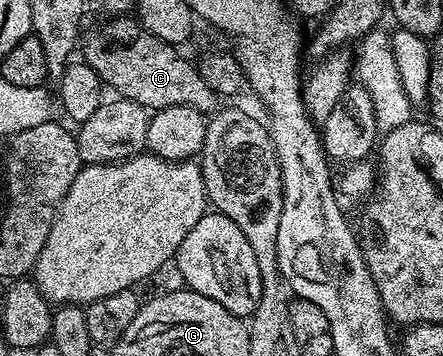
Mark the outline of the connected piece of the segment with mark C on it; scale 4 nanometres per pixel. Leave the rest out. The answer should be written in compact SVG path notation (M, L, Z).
M128 16L106 20L97 37L86 36L83 41L83 60L101 76L102 82L114 89L117 97L137 101L144 109L156 111L172 105L195 107L200 113L212 115L219 108L218 94L214 93L191 60L180 57L174 46L163 39L155 39L136 20Z

